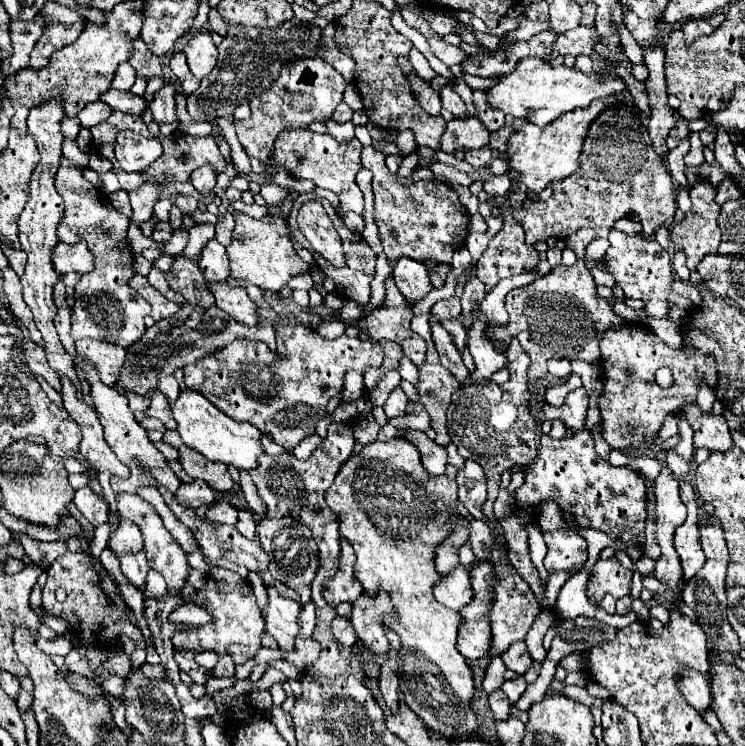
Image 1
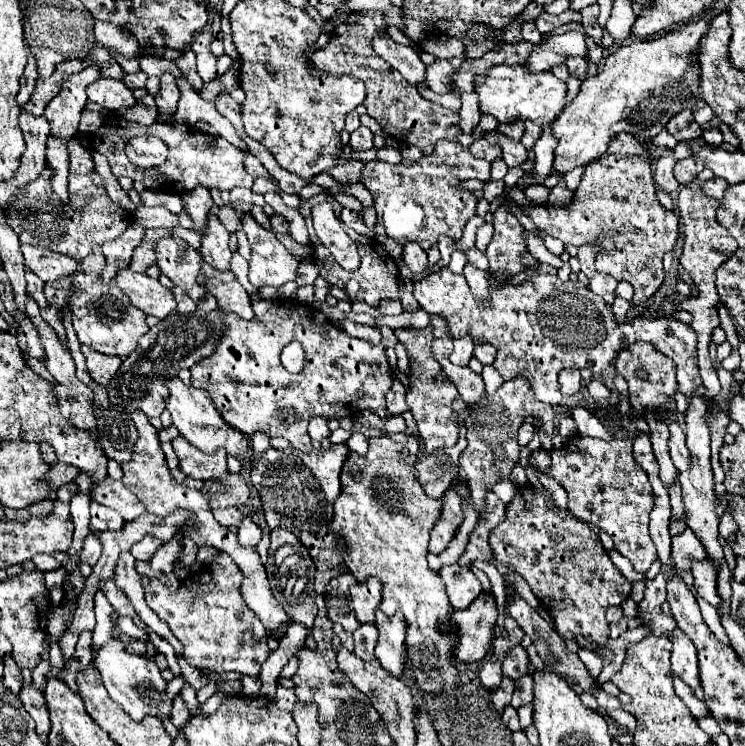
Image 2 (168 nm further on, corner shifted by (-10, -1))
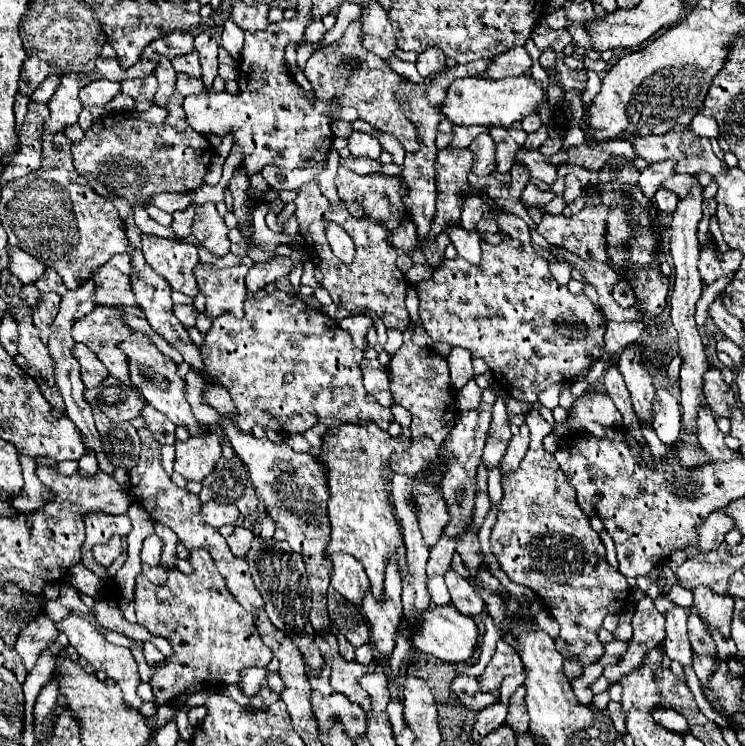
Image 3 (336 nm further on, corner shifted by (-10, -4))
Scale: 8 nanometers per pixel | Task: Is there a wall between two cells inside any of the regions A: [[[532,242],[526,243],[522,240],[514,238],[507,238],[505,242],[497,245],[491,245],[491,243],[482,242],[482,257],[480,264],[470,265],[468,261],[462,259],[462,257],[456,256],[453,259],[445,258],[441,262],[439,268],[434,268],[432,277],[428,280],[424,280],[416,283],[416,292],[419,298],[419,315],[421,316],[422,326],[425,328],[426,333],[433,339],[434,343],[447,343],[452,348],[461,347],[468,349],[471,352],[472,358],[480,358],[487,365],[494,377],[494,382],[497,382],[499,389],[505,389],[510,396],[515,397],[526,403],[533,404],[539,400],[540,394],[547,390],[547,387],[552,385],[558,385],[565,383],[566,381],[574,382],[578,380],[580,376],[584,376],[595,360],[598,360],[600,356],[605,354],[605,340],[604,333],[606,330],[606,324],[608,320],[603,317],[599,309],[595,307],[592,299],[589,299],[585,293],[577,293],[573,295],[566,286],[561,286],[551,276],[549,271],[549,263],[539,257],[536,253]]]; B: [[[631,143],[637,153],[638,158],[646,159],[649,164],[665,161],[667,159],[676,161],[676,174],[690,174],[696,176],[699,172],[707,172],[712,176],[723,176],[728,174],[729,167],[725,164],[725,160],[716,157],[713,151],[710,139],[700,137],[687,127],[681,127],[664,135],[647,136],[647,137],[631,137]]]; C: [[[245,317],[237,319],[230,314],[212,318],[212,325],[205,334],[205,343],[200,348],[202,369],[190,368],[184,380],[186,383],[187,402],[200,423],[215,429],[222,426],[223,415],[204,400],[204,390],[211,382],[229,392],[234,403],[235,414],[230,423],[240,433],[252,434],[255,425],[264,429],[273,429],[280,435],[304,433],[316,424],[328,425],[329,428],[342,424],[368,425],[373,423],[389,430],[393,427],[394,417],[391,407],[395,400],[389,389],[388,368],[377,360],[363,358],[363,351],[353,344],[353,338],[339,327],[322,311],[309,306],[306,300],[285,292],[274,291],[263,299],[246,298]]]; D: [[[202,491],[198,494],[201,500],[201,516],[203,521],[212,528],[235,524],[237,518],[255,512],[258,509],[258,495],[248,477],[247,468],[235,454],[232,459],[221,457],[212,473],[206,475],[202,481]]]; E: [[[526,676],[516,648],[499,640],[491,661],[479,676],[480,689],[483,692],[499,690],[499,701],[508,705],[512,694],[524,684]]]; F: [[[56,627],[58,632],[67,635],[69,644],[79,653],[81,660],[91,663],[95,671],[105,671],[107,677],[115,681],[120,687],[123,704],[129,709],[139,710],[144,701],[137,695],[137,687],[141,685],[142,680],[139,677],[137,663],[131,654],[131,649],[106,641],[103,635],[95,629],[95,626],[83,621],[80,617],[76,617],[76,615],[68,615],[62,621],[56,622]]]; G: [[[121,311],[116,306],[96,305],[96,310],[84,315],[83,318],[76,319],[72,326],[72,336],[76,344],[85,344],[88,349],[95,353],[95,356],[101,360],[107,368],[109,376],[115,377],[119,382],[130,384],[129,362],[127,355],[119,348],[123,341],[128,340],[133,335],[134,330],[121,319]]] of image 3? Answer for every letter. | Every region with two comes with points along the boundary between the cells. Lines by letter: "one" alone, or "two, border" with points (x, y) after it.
A: one
B: one
C: two, border (364, 359), (360, 365), (364, 388), (383, 407), (390, 408)
D: two, border (202, 504), (210, 501), (231, 503), (239, 514)
E: two, border (523, 672), (508, 675), (500, 683), (498, 689)
F: one
G: one

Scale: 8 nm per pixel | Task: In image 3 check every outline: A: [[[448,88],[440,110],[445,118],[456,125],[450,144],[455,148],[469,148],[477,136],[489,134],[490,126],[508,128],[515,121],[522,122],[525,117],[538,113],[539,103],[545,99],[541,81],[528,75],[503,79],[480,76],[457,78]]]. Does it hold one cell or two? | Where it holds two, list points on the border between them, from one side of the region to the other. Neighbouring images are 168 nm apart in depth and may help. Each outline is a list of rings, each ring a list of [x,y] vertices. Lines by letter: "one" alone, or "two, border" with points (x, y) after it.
A: two, border (456, 126), (484, 125), (489, 127)

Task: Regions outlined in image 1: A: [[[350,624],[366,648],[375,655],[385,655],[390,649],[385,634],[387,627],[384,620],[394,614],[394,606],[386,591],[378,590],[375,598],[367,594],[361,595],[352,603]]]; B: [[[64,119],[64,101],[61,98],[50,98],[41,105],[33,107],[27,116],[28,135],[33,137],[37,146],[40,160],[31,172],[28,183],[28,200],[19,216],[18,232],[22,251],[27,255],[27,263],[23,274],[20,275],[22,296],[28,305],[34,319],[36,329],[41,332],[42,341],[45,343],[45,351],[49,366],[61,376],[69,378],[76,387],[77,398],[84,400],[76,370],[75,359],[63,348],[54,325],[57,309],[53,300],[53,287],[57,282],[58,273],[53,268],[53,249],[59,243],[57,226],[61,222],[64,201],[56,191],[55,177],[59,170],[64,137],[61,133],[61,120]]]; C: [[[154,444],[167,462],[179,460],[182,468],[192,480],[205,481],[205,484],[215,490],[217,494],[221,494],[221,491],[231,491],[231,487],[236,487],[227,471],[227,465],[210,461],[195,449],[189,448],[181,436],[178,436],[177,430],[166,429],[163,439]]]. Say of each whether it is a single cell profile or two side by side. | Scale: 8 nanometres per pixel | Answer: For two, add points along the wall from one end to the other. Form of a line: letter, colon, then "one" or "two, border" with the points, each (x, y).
A: one
B: one
C: two, border (162, 440), (170, 444), (178, 452), (178, 459)

